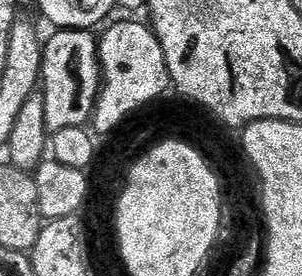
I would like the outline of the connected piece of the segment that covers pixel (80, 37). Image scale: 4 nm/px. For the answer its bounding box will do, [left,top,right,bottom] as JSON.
[40,29,100,134]

